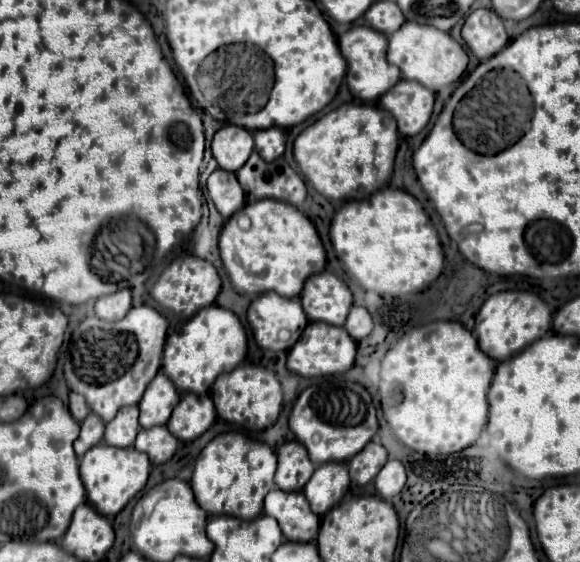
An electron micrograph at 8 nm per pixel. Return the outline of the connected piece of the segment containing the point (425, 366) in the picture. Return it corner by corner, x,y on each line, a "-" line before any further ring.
429,322
409,330
381,362
383,414
397,440
423,454
453,454
471,446
489,412
489,384
495,366
477,348
477,338
459,322

